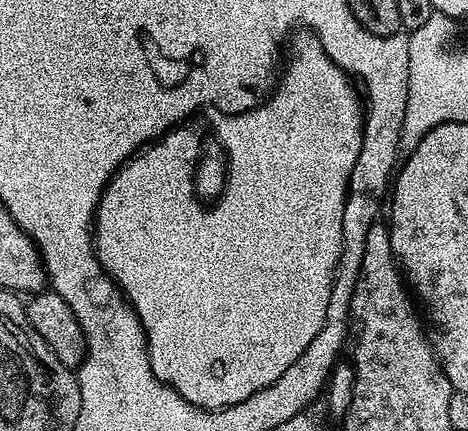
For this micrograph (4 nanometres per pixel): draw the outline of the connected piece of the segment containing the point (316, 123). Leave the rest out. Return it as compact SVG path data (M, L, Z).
M298 30L292 36L292 43L289 72L282 79L280 76L279 86L268 97L262 98L258 102L261 103L258 107L253 107L250 111L238 110L236 113L226 113L221 109L208 112L209 119L213 122L213 131L222 144L217 143L223 148L227 160L225 188L216 202L206 205L194 191L194 168L202 157L203 147L200 137L191 128L185 127L189 125L178 125L166 131L160 139L150 142L146 146L149 147L146 151L138 150L136 154L126 159L109 180L105 192L101 194L101 199L97 203L95 216L97 260L101 263L101 268L113 278L121 294L133 306L134 313L143 325L151 373L155 373L155 377L161 383L166 383L179 397L183 397L183 401L196 407L203 407L206 411L221 411L224 407L239 405L239 401L247 401L247 397L279 381L279 377L283 377L283 373L287 373L287 369L291 369L291 365L299 361L307 345L311 345L311 341L315 341L317 334L325 328L329 319L329 308L334 302L333 278L336 275L338 278L345 246L345 199L349 196L351 169L355 169L355 161L359 161L361 148L363 99L354 80L335 61L331 61L331 57L312 31Z

